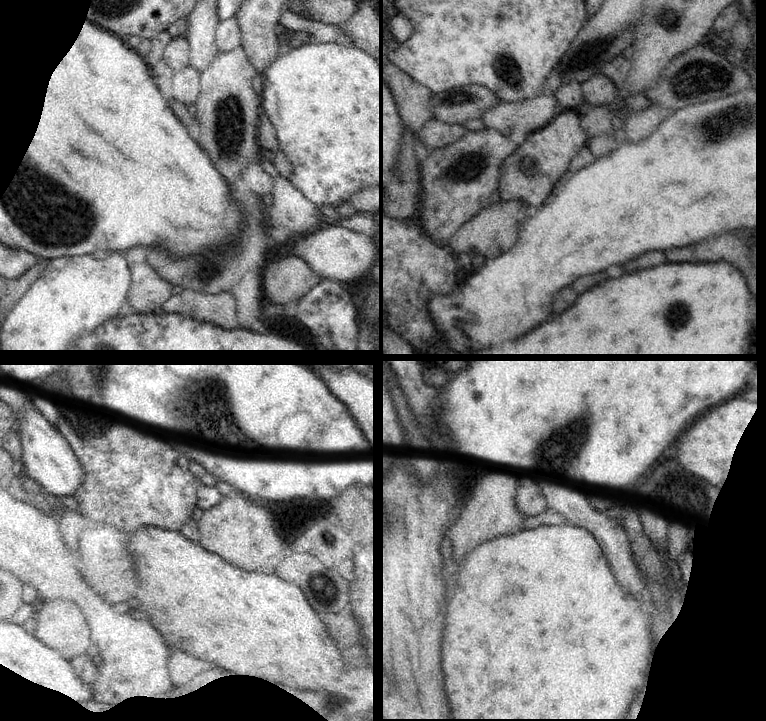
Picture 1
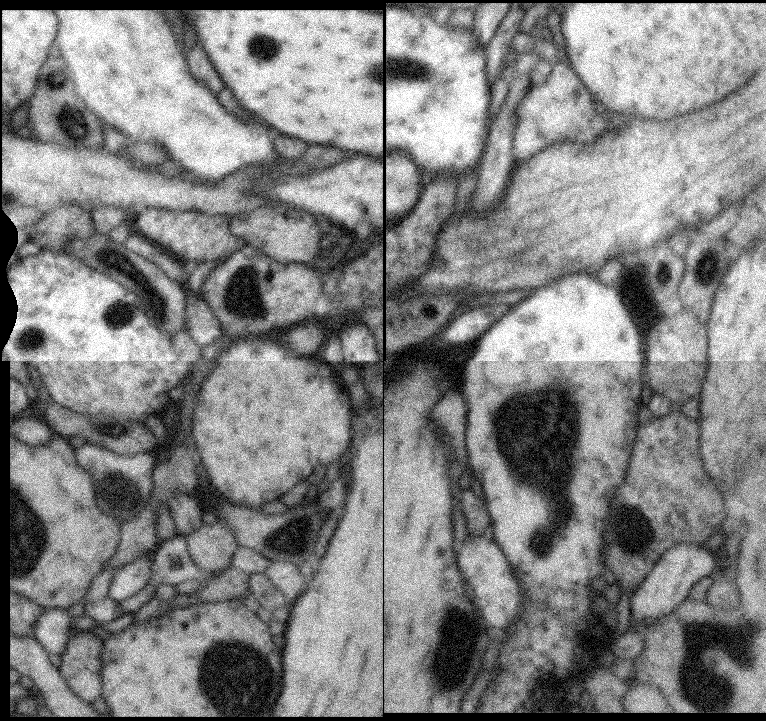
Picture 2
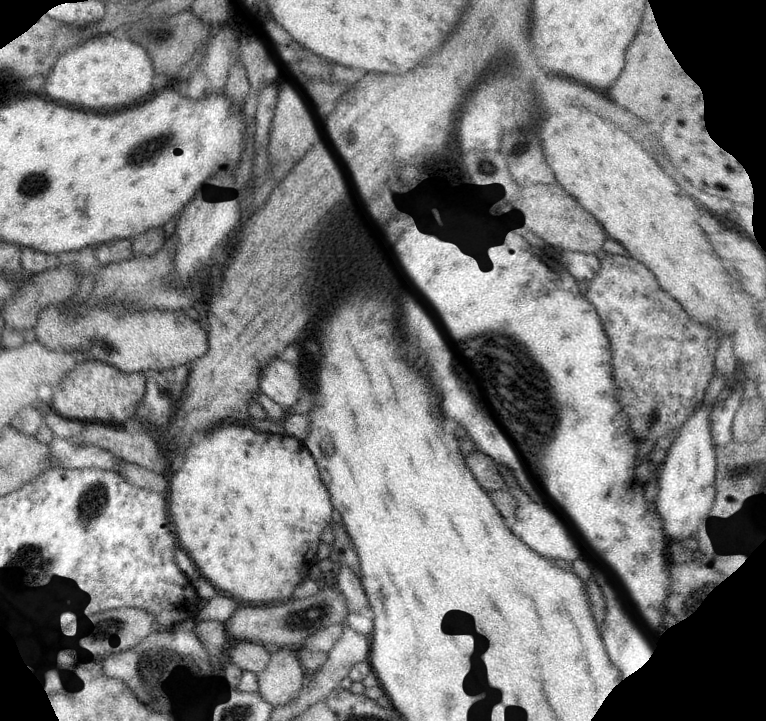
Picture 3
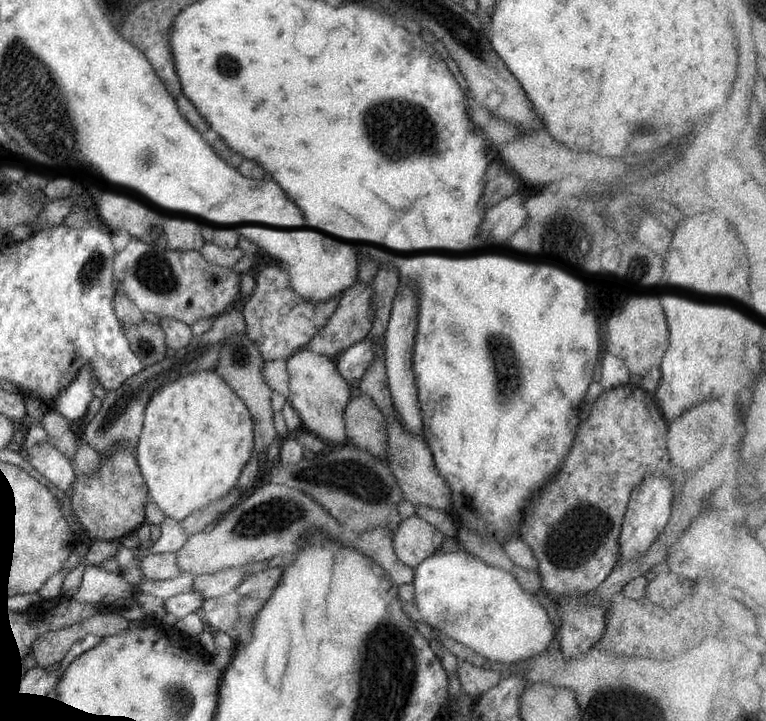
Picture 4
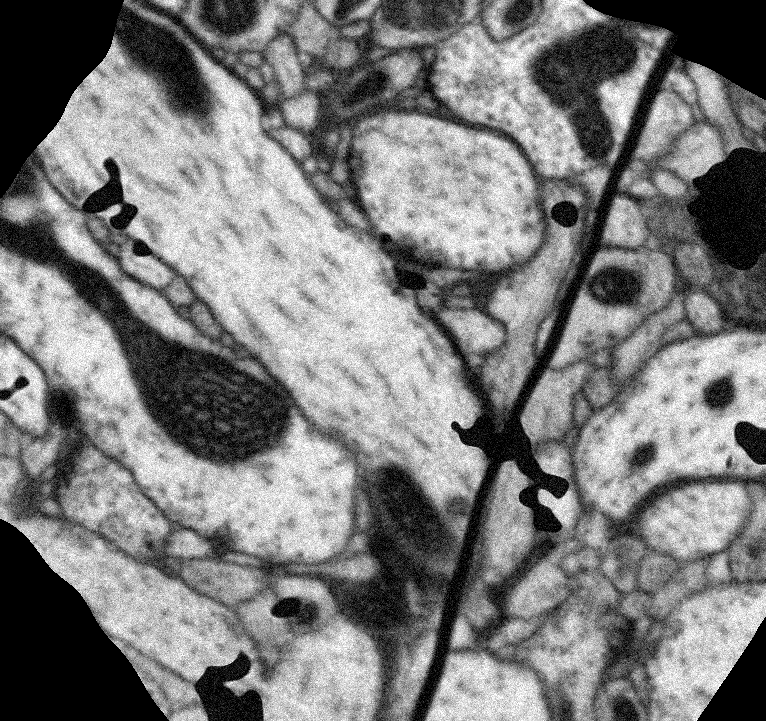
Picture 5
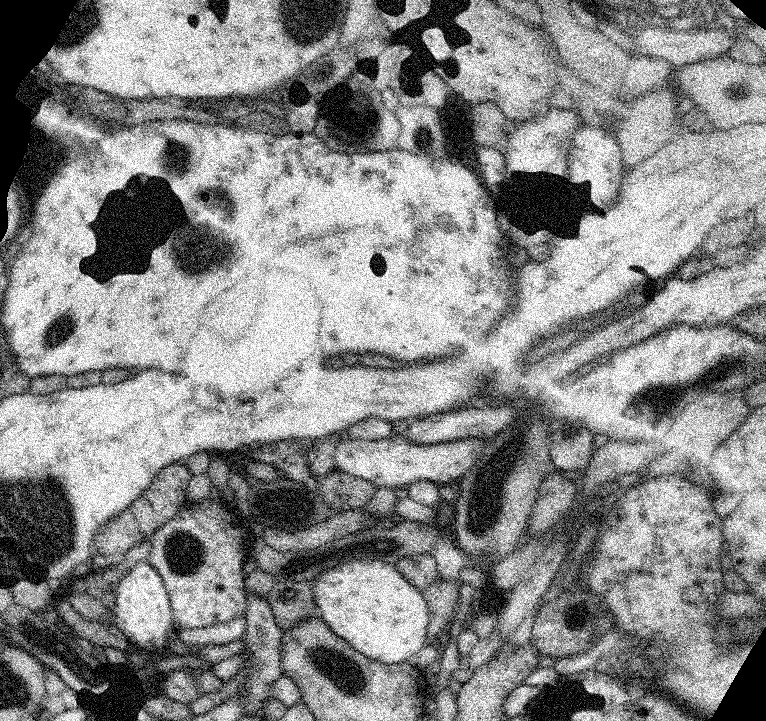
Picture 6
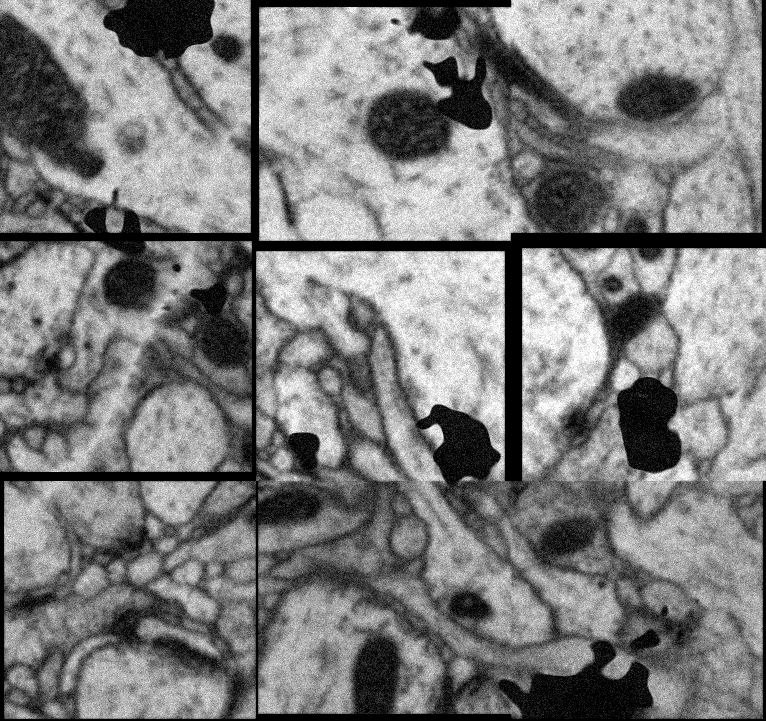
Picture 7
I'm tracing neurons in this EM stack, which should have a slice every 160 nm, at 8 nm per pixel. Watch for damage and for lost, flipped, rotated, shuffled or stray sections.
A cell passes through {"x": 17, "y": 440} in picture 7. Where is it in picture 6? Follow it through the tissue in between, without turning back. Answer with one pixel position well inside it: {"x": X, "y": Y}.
{"x": 298, "y": 720}

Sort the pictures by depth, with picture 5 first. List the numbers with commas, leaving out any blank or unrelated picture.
5, 3, 2, 1, 4, 7, 6

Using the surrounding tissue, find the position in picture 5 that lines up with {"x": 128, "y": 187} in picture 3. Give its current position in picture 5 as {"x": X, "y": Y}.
{"x": 626, "y": 433}

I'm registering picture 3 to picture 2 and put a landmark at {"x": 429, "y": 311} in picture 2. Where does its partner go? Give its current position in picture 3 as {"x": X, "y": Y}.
{"x": 319, "y": 334}

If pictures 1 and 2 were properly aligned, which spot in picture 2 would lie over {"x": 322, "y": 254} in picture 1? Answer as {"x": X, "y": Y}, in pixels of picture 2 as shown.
{"x": 378, "y": 379}

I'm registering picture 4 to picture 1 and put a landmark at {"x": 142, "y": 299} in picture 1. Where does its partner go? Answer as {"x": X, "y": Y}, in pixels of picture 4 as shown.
{"x": 441, "y": 541}

